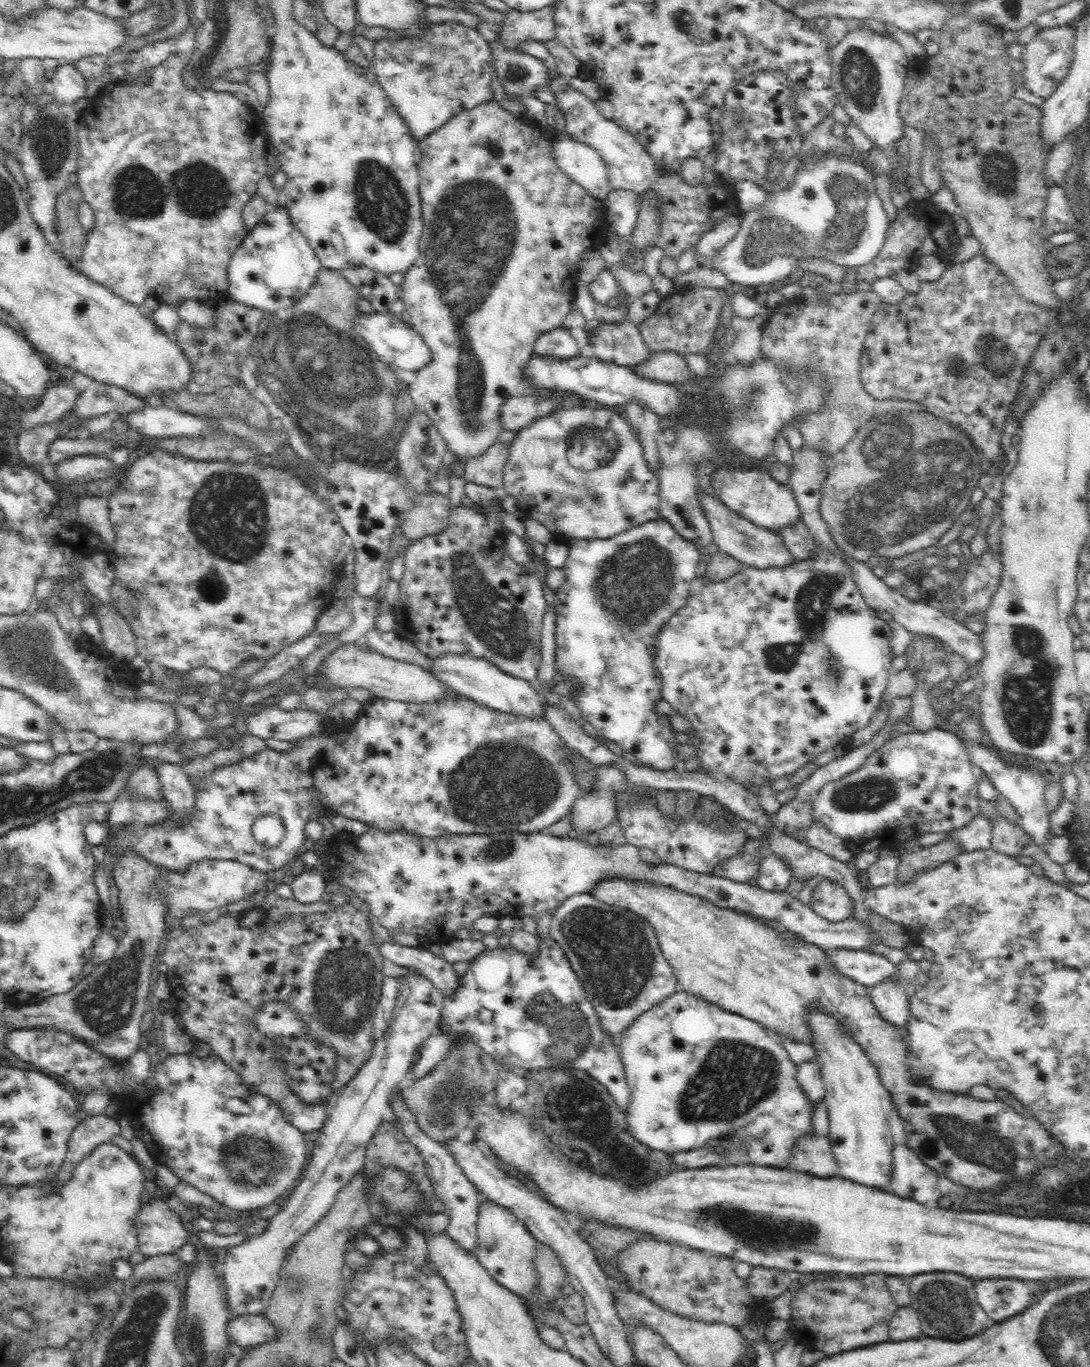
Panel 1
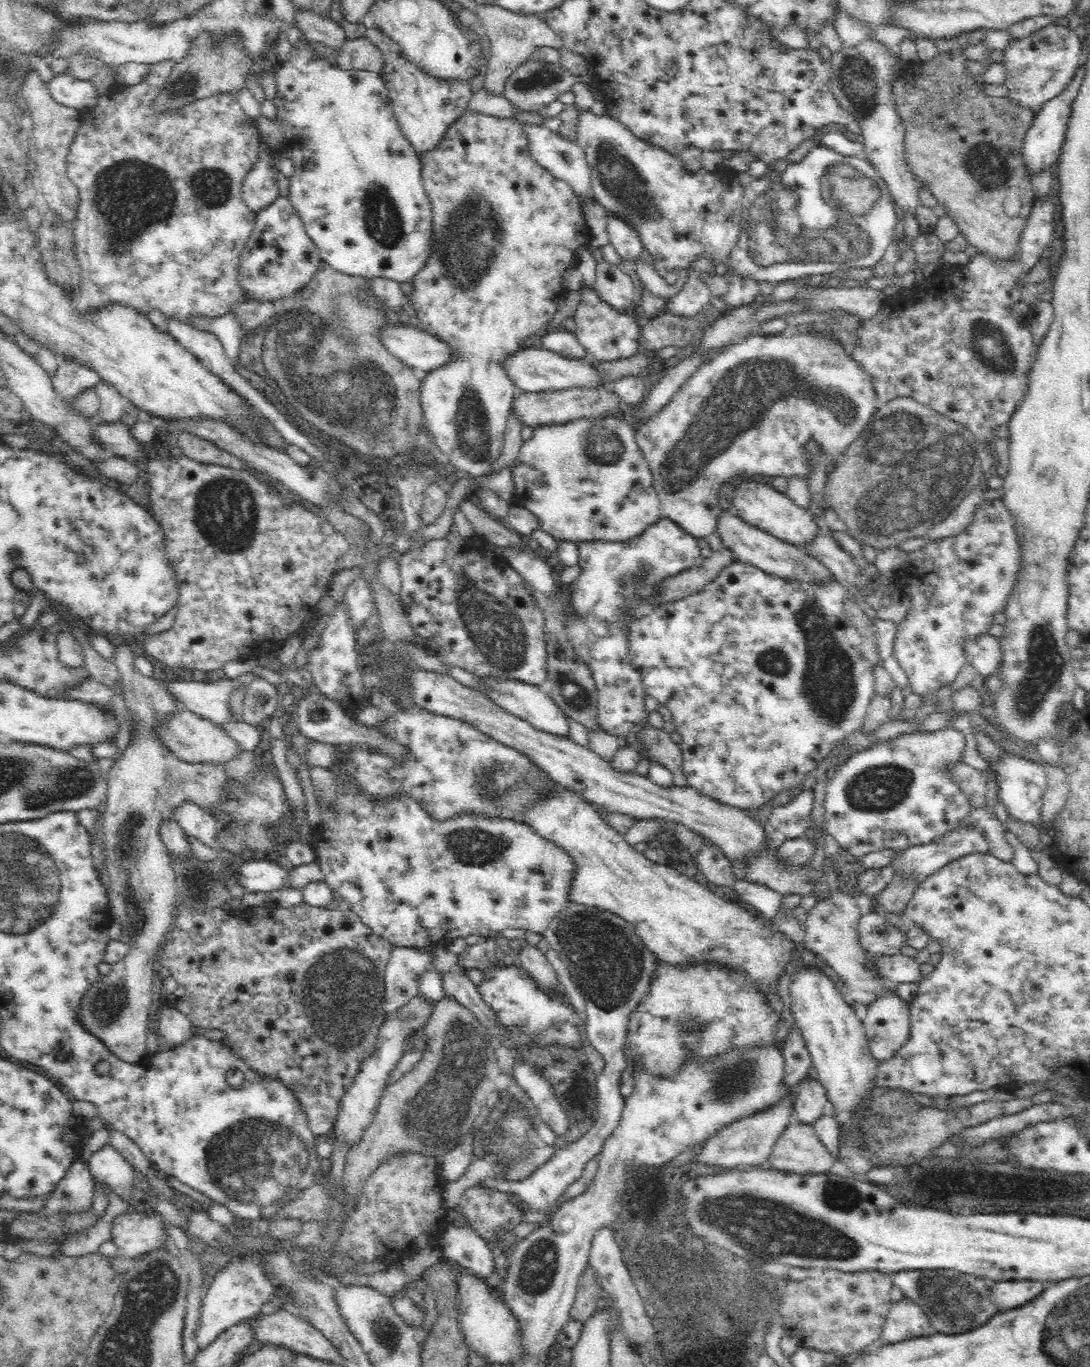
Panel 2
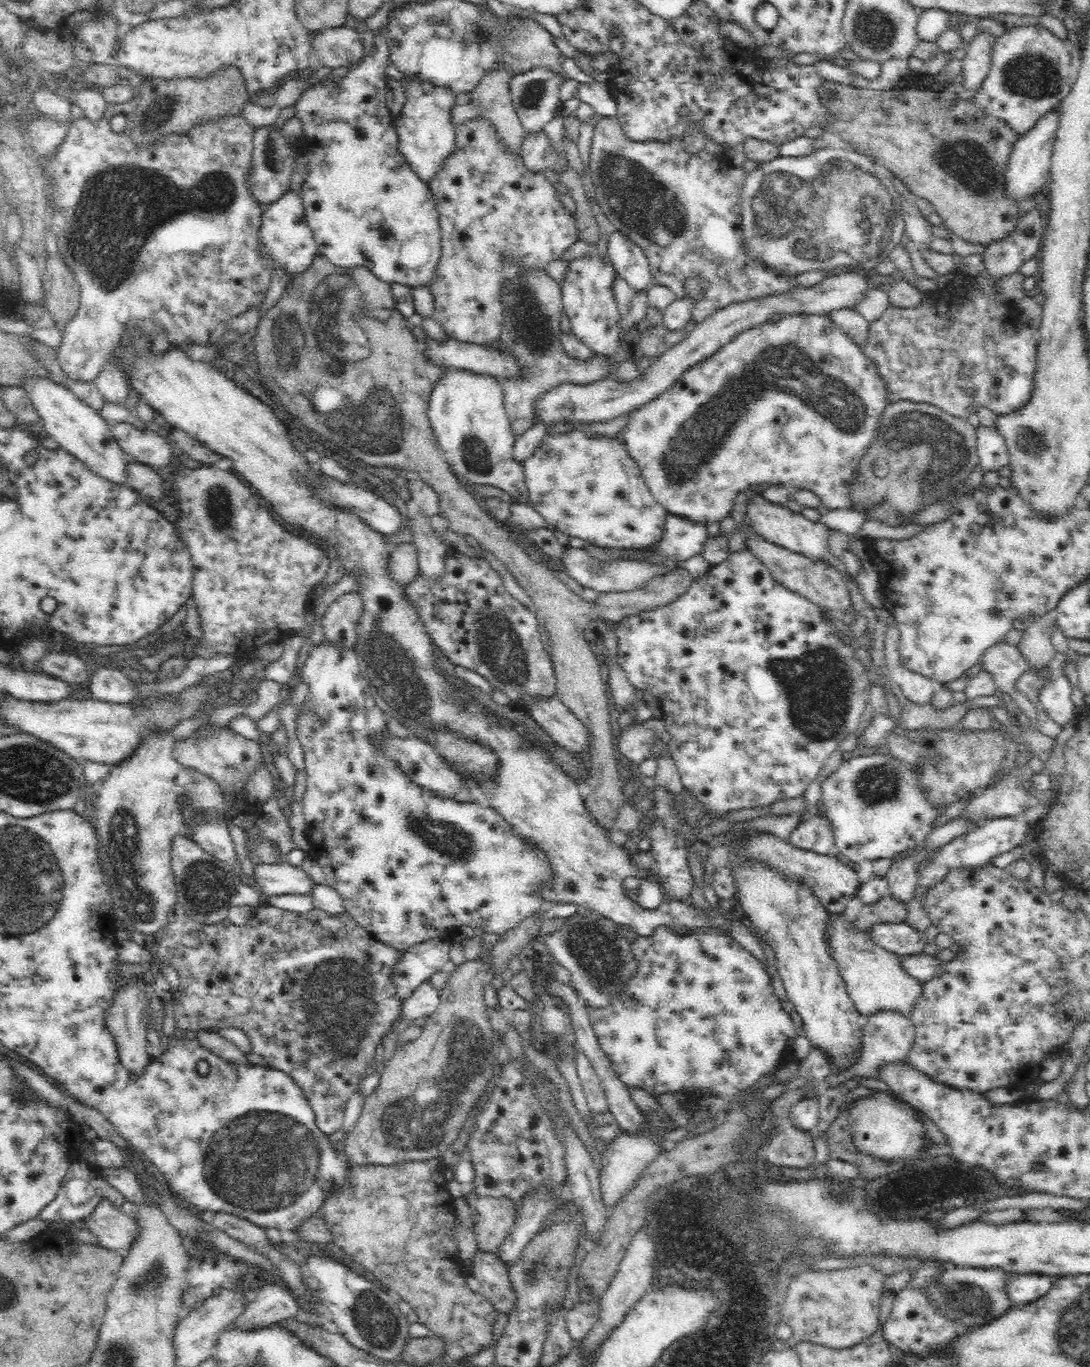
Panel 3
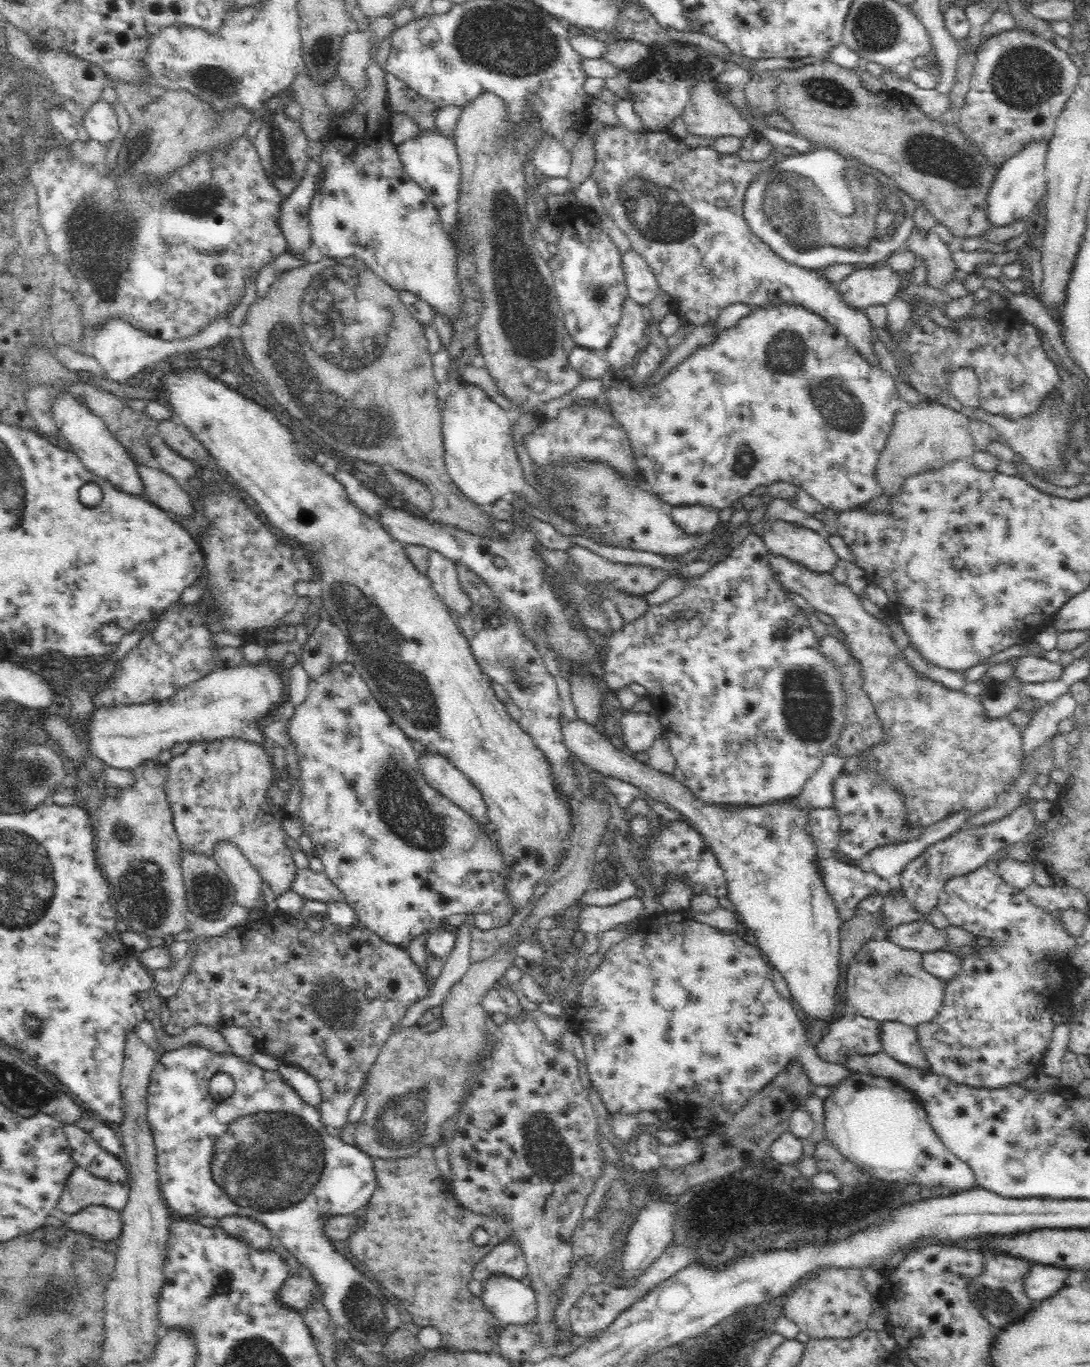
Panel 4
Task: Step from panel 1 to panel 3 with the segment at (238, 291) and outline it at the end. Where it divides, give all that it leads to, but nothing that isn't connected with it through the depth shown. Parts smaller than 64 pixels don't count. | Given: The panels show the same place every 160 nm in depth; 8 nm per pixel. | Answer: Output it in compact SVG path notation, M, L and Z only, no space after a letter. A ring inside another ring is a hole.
M300 189L288 190L276 202L262 207L258 230L258 257L266 261L274 271L284 271L291 281L310 268L314 257L319 253L313 233L307 226L303 204L299 198Z

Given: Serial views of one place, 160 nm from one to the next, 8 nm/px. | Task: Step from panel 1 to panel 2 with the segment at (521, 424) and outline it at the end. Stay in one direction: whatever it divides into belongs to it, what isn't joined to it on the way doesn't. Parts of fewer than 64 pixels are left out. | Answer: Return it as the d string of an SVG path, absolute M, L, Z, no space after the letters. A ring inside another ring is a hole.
M566 389L556 392L526 392L515 395L511 404L511 414L524 427L538 427L539 425L566 423L579 417L596 417L599 415L616 414L619 408L619 398L612 390Z

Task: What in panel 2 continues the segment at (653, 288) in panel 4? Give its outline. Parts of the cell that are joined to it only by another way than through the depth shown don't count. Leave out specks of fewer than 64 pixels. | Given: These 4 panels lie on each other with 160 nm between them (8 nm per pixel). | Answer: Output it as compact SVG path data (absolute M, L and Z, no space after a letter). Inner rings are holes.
M607 210L606 214L610 243L615 247L619 256L628 261L632 261L634 256L640 256L644 246L636 227L617 212Z

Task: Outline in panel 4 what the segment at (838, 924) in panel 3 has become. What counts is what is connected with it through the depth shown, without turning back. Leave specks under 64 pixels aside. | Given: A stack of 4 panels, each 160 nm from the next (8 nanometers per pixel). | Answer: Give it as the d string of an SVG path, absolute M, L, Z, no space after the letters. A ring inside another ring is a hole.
M880 936L864 944L859 952L853 955L844 978L846 979L845 1004L854 1012L860 1013L867 1019L875 1020L877 1023L882 1020L900 1020L915 1028L922 1020L930 1020L934 1016L939 1001L942 1000L942 982L922 971L921 954L911 952L911 950L902 950Z

